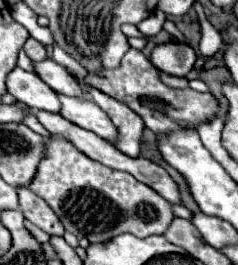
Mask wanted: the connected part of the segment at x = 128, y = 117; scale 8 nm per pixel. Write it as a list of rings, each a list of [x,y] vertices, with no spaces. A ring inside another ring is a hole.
[[[87,88],[93,102],[101,106],[101,110],[111,118],[111,122],[117,128],[117,140],[113,142],[113,146],[123,152],[125,156],[137,158],[139,156],[139,144],[141,144],[141,132],[143,132],[143,120],[131,112],[131,108],[127,108],[123,102],[113,100],[111,96],[95,90],[95,88]]]

